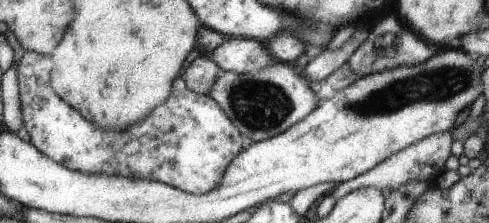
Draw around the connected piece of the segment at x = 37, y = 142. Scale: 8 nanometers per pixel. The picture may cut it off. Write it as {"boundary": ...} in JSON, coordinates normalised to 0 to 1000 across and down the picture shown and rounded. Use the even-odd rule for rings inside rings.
{"boundary":[[[55,229],[35,291],[35,377],[45,552],[61,641],[135,758],[174,780],[294,798],[366,848],[376,865],[415,870],[440,843],[472,713],[495,668],[495,610],[421,422],[380,399],[378,363],[364,341],[348,386],[346,430],[307,507],[247,583],[213,578],[182,552],[153,489],[131,462],[102,390],[100,327],[106,300],[102,247]]]}

